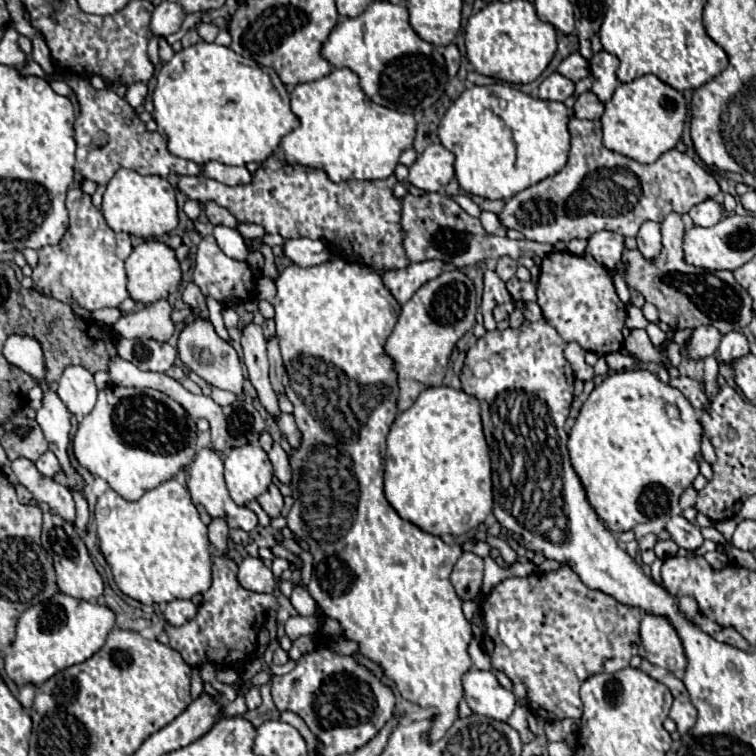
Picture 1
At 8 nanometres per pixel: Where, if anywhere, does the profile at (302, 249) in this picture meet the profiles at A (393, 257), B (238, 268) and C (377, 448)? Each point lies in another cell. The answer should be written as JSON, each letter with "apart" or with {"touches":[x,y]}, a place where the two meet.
{"A":{"touches":[314,239]},"B":"apart","C":{"touches":[313,265]}}

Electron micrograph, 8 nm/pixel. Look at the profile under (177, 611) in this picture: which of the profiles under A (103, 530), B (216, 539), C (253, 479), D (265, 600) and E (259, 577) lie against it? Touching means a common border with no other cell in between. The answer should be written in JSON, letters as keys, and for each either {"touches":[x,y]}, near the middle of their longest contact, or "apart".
{"A":{"touches":[177,598]},"B":"apart","C":"apart","D":{"touches":[183,623]},"E":"apart"}

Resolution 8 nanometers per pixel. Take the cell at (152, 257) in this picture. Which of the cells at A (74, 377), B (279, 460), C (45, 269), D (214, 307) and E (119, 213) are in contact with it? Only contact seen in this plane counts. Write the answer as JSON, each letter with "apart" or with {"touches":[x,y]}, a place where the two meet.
{"A":"apart","B":"apart","C":{"touches":[126,274]},"D":"apart","E":{"touches":[153,238]}}

